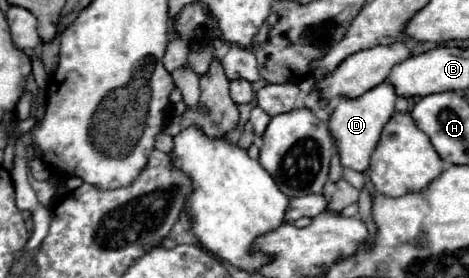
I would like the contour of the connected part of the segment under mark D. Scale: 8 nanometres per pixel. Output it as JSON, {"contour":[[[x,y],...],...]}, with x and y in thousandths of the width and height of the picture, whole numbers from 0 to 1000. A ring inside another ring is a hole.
{"contour":[[[827,295],[806,302],[802,317],[776,331],[768,353],[755,353],[755,360],[725,353],[716,396],[708,403],[708,417],[699,432],[699,468],[704,468],[704,489],[712,496],[729,604],[746,604],[746,612],[759,612],[759,619],[785,612],[789,568],[793,568],[793,547],[797,547],[797,532],[810,504],[810,482],[814,482],[823,439],[840,410],[844,353],[849,345]]]}

